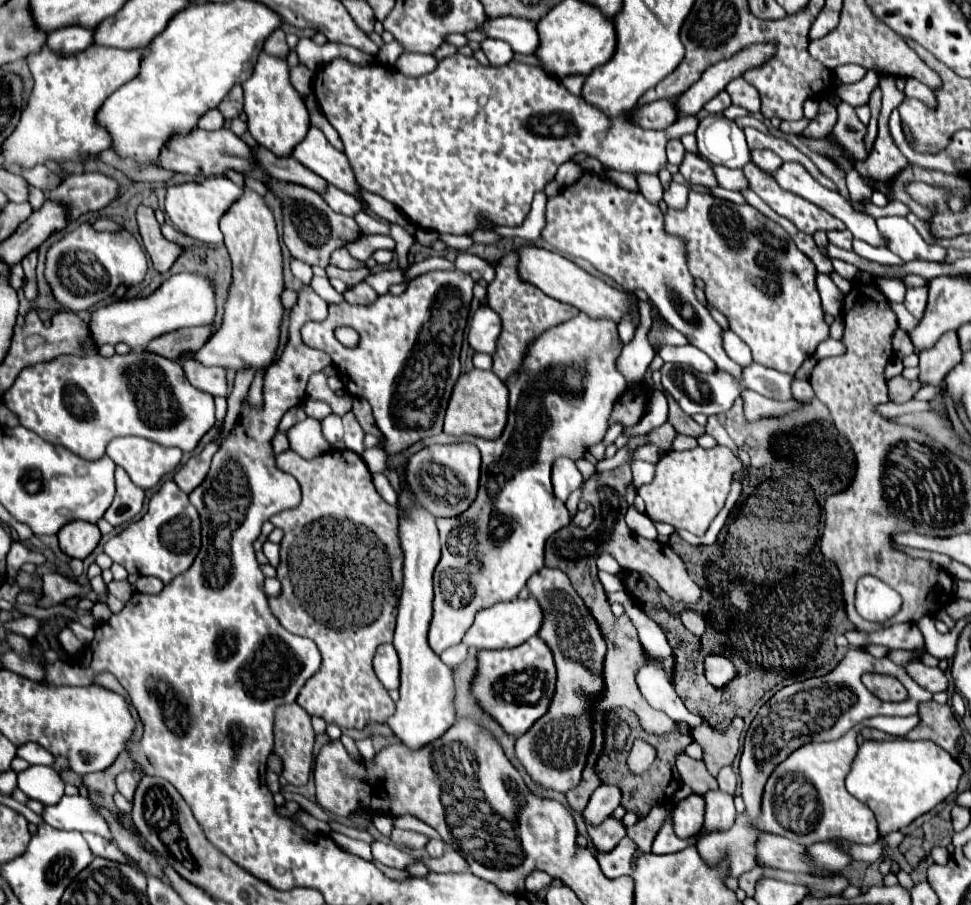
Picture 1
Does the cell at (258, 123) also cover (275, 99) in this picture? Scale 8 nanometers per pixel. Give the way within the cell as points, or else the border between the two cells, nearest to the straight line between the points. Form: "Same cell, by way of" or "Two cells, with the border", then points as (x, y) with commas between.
Same cell, by way of (270, 113)

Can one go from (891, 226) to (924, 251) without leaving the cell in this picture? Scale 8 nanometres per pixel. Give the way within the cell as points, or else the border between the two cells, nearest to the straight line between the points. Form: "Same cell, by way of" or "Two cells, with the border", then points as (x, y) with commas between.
Same cell, by way of (909, 237)

